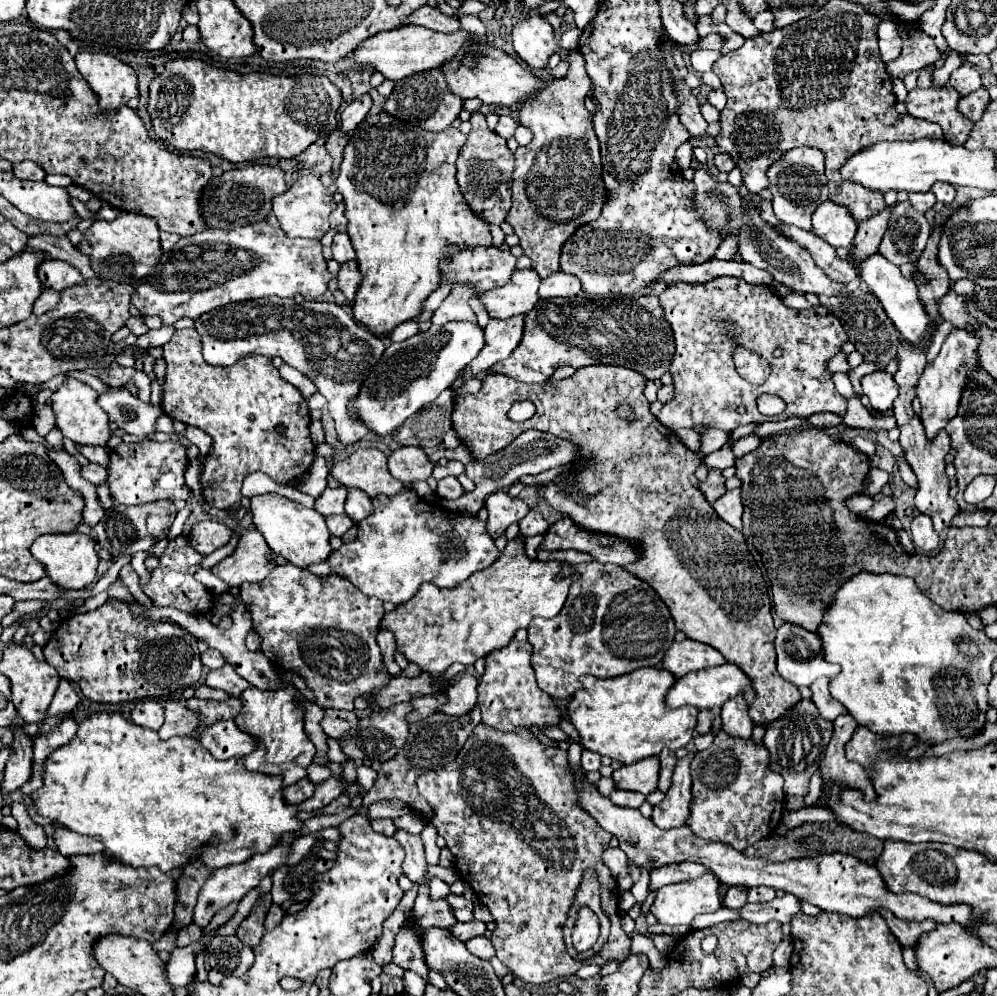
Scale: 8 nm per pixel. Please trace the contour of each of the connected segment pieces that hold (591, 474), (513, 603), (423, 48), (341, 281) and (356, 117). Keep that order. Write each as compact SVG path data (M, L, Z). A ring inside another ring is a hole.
M604 364L584 366L576 370L574 376L550 384L524 384L508 376L486 374L482 378L482 388L478 394L458 396L454 400L452 426L458 438L478 460L508 446L518 434L530 428L576 442L580 446L580 456L574 466L568 468L568 474L572 474L574 480L554 480L542 486L540 494L554 510L570 516L576 524L588 530L608 532L642 542L642 560L628 564L626 570L648 582L656 590L656 594L668 606L680 632L684 632L690 640L710 644L712 648L722 652L726 662L740 666L750 676L756 690L756 700L750 704L750 718L754 724L760 726L772 724L772 720L778 720L784 712L788 712L788 708L792 708L792 704L796 704L796 700L800 700L800 692L794 684L788 684L776 672L776 626L772 620L772 606L766 582L746 548L742 532L720 520L714 508L698 490L694 470L700 466L700 458L690 452L676 434L672 434L668 428L664 428L664 424L656 420L656 416L650 412L650 402L642 394L644 386L646 378L642 374L622 366ZM518 400L530 400L536 406L536 414L526 422L512 422L508 418L510 406ZM622 404L630 408L632 418L622 418L618 414L618 408Z
M516 538L512 544L516 546L512 556L510 548L504 550L494 564L484 568L484 572L476 572L476 576L470 576L452 592L448 588L436 588L434 584L422 584L408 604L400 604L394 612L384 614L380 628L394 632L398 650L410 662L438 676L454 662L472 666L478 658L506 646L518 628L528 628L532 618L554 618L564 606L576 574L556 580L566 562L528 558L524 554L524 538Z
M476 14L462 16L460 24L462 24L460 32L454 32L454 34L444 34L444 32L436 32L436 30L430 30L424 26L412 26L412 24L404 26L404 28L380 32L376 36L370 36L368 40L364 40L364 44L360 44L360 48L350 52L348 56L354 60L354 64L358 64L362 68L370 66L372 70L380 72L386 80L402 80L414 72L438 68L446 60L452 60L468 36L476 36L482 42L488 40L486 26L482 24L482 20Z
M350 260L350 262L344 262L340 266L340 272L338 272L338 288L344 292L346 300L352 302L358 288L360 288L360 282L362 282L362 274L358 270L358 262L356 260Z
M364 94L364 96L352 100L352 102L344 108L344 112L340 114L340 120L342 120L340 128L342 128L344 132L352 132L352 130L366 118L366 114L370 112L370 108L372 108L372 98L370 98L370 94Z

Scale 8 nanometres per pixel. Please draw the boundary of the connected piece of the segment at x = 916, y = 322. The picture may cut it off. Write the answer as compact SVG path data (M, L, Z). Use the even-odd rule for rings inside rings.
M874 254L874 256L868 256L868 260L864 260L860 264L860 278L868 284L870 292L880 300L880 304L884 306L884 312L886 316L892 320L892 324L900 330L900 334L910 340L910 342L918 342L924 332L926 332L926 326L930 322L928 314L924 312L924 306L922 302L918 300L918 294L916 294L916 284L908 278L904 278L900 274L900 268L894 266L892 262L888 262L882 254Z

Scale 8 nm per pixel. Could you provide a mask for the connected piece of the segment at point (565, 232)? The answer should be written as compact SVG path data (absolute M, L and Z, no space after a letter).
M568 52L568 74L540 90L534 98L522 104L520 124L532 130L534 138L524 150L516 150L518 142L508 140L508 148L516 152L516 170L512 176L512 210L506 222L520 238L524 254L532 260L532 268L542 276L550 276L560 270L560 250L564 242L576 232L576 228L594 222L608 192L602 182L600 144L592 128L592 114L584 106L584 98L590 90L588 74L584 72L584 56L580 52Z

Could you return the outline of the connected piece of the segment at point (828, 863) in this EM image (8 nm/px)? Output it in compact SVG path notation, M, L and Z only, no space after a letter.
M576 778L576 786L578 786L580 806L592 818L596 818L596 822L604 830L608 830L610 834L614 834L620 840L620 848L626 852L628 860L634 862L638 868L652 870L652 868L662 868L666 864L674 864L674 862L678 864L678 862L690 860L690 862L700 862L700 864L708 866L718 876L718 880L726 886L746 886L746 888L768 886L774 890L784 890L826 912L838 912L838 914L860 918L876 908L886 908L904 920L932 918L938 924L948 924L952 920L958 924L964 924L964 926L974 924L968 918L970 908L966 904L942 906L942 904L930 902L928 898L922 898L916 894L892 894L890 890L884 888L880 872L874 866L866 866L864 862L856 860L854 856L844 856L844 854L834 852L834 854L824 854L824 856L816 856L816 858L800 858L800 860L786 860L786 862L768 862L768 860L758 860L758 858L746 858L728 844L708 842L704 838L698 838L688 826L660 830L656 824L652 824L650 818L644 818L638 810L618 808L588 782L580 782Z

